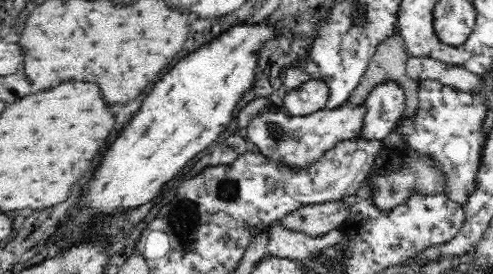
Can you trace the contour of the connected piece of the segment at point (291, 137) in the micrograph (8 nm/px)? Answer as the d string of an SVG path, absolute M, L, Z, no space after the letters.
M366 101L345 104L337 110L325 108L305 116L285 115L285 112L263 108L254 114L244 128L244 135L251 148L289 165L306 165L315 162L320 156L338 142L358 139L363 136L365 118L369 112Z

